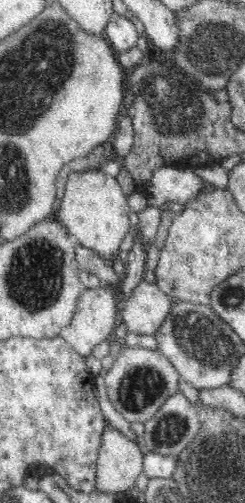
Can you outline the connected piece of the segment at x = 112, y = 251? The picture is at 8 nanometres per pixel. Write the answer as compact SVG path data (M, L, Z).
M94 166L85 172L72 171L65 184L61 203L55 209L54 218L82 246L96 251L102 257L115 257L130 230L128 214L131 208L127 203L127 196L116 178L106 175Z

